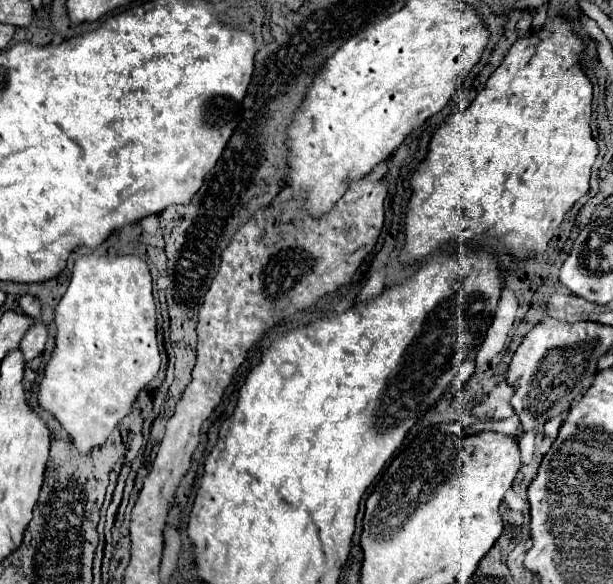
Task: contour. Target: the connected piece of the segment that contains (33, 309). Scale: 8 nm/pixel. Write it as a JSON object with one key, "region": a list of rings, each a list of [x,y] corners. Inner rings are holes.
{"region":[[[23,295],[23,297],[19,299],[19,309],[21,309],[21,313],[29,315],[31,319],[39,319],[41,303],[39,303],[39,299],[35,299],[35,297],[31,297],[31,295]]]}

